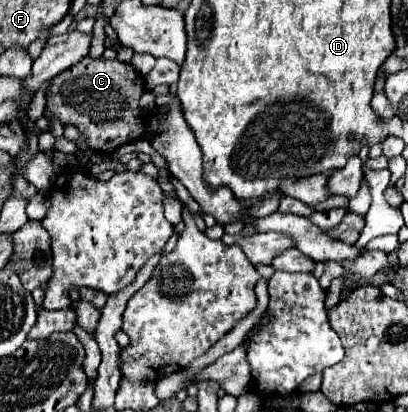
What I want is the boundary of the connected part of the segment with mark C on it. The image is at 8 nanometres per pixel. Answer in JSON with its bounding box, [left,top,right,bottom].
[45,56,147,154]

